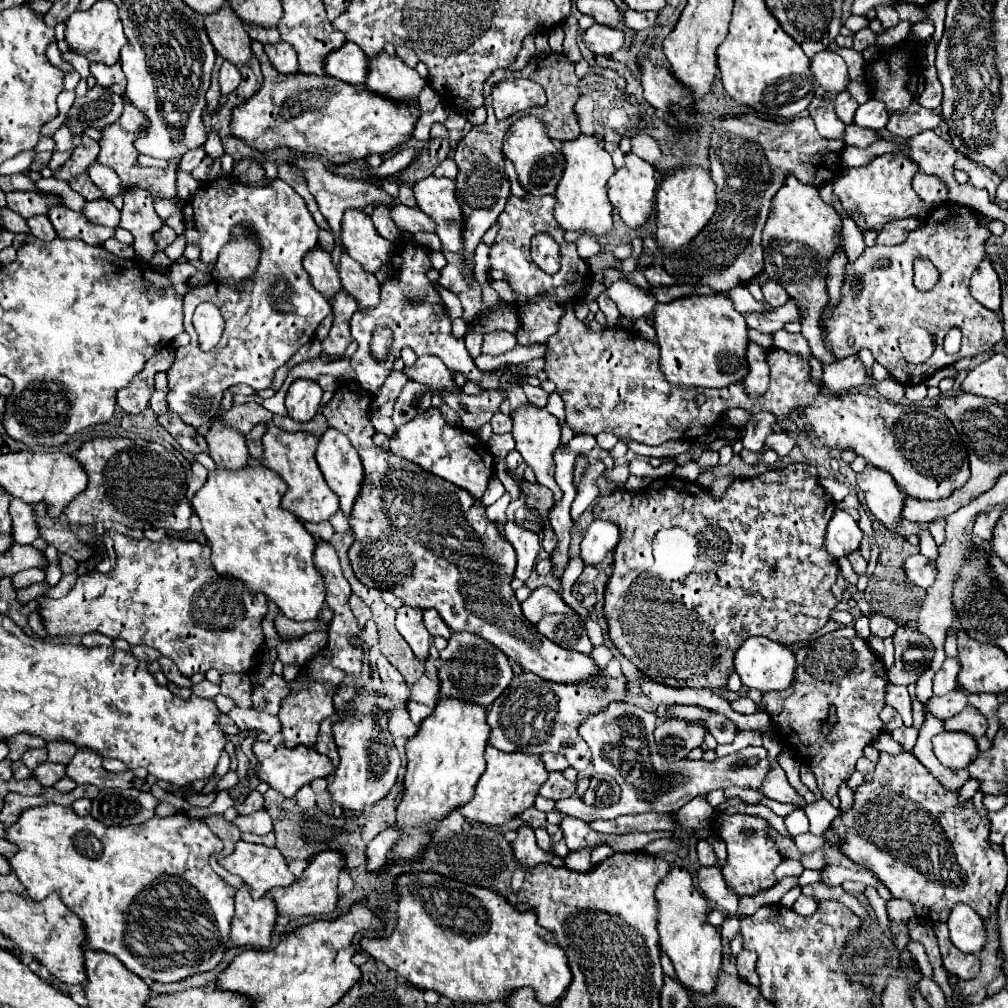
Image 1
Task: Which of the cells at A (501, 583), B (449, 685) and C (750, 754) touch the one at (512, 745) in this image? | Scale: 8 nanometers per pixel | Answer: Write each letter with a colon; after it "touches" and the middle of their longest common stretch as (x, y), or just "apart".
A: touches (559, 682)
B: touches (503, 691)
C: touches (584, 718)

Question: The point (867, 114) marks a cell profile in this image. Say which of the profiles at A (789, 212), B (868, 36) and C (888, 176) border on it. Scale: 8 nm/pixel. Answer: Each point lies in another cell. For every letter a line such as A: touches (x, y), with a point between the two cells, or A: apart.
A: apart
B: apart
C: apart

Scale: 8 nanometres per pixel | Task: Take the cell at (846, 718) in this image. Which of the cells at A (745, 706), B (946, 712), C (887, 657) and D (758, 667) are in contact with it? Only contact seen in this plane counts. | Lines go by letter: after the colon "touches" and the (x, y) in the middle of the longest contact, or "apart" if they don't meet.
A: apart
B: apart
C: touches (883, 663)
D: touches (795, 669)

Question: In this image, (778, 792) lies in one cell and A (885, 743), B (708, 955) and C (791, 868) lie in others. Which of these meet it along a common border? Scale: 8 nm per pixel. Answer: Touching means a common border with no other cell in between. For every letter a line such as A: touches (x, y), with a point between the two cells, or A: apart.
A: apart
B: apart
C: apart

